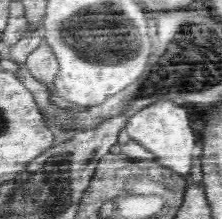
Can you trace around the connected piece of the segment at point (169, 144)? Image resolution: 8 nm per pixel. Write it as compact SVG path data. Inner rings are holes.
M157 101L129 116L125 130L132 140L151 151L154 162L173 169L185 177L189 176L190 169L192 169L192 159L194 159L194 147L199 140L196 141L190 117L184 107L178 107L170 101Z

